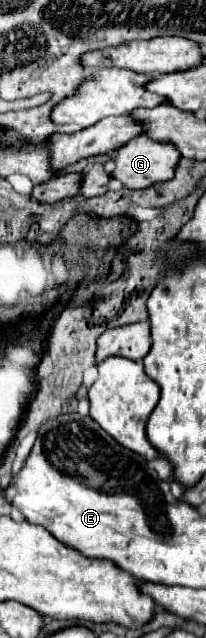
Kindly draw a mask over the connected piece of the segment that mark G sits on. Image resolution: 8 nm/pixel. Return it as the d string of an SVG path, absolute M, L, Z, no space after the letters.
M141 136L129 142L129 146L125 146L123 150L115 152L113 156L115 170L111 172L111 176L121 180L127 188L149 188L157 182L171 180L175 176L179 160L181 160L181 152L171 142L159 142L149 136Z

